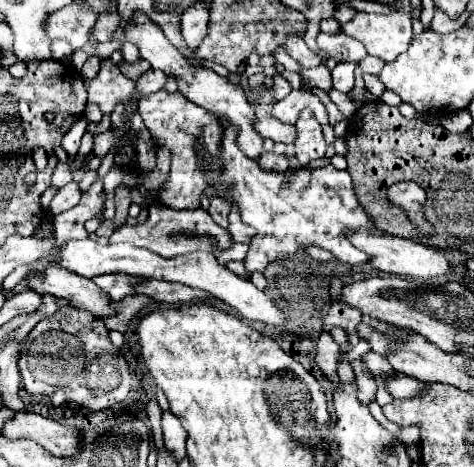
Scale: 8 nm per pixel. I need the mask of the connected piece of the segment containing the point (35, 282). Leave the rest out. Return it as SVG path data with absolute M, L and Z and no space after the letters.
M59 265L47 267L41 275L29 273L27 281L33 291L41 295L51 293L57 297L65 297L71 301L73 307L85 309L95 317L111 317L117 313L111 307L113 301L109 299L109 295L105 295L105 291L101 291L91 279L73 275L71 271L65 271Z

